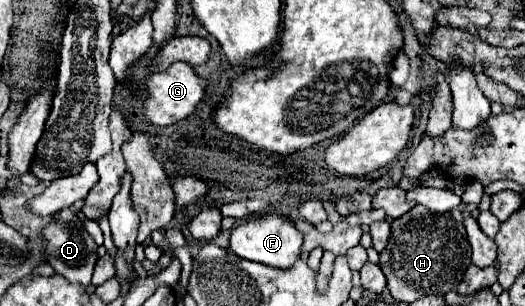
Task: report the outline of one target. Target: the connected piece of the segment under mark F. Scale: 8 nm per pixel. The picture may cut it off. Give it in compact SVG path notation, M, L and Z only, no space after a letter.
M278 212L262 214L260 218L250 218L236 226L230 234L230 250L246 260L260 262L272 268L290 268L300 258L300 246L302 246L302 234L296 230L294 222Z

